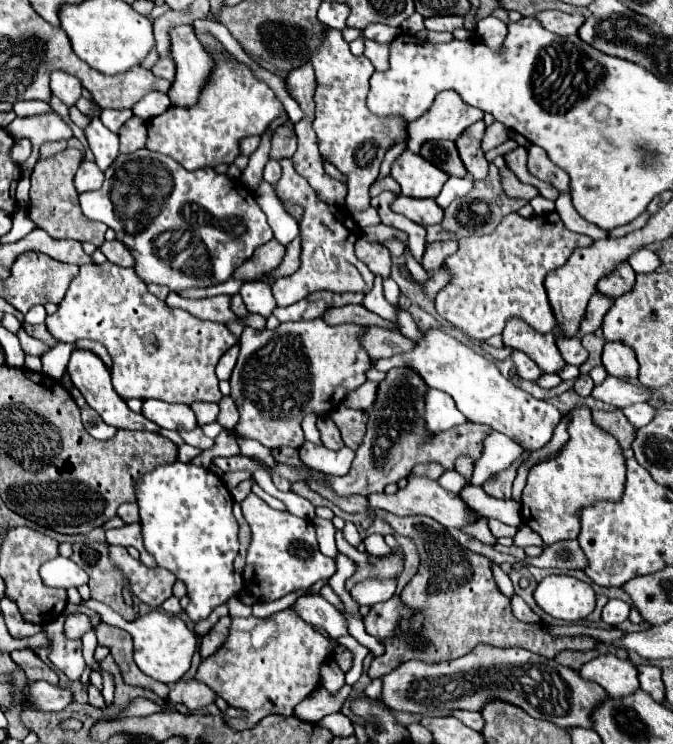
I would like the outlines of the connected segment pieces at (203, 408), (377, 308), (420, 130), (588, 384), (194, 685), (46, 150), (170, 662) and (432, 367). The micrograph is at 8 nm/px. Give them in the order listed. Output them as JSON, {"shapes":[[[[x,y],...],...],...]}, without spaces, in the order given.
{"shapes":[[[[193,402],[191,410],[195,412],[197,424],[201,426],[201,424],[207,424],[207,422],[215,422],[219,406],[215,402]]],[[[375,276],[375,286],[373,286],[373,290],[371,290],[369,294],[365,294],[363,304],[367,306],[367,310],[371,310],[371,312],[379,314],[381,318],[395,322],[395,320],[397,320],[397,310],[395,310],[395,306],[393,306],[393,304],[389,304],[389,302],[385,300],[381,282],[383,282],[383,280],[381,280],[379,276]]],[[[445,90],[433,102],[433,106],[407,128],[409,142],[407,148],[413,154],[419,154],[419,148],[427,140],[457,140],[457,136],[483,118],[479,108],[473,108],[461,102],[461,96],[455,90]]],[[[581,374],[577,378],[573,388],[582,397],[590,396],[594,382],[589,374]]],[[[181,680],[173,686],[171,696],[165,704],[167,704],[167,708],[171,708],[171,706],[181,702],[181,704],[187,704],[189,708],[195,710],[195,708],[205,708],[207,704],[215,702],[215,698],[217,698],[217,694],[209,686],[205,686],[201,682],[195,682],[195,680],[193,682],[183,682]]],[[[45,142],[45,144],[39,148],[39,158],[55,156],[55,154],[61,152],[65,146],[67,146],[67,142]]],[[[69,588],[69,602],[87,606],[97,612],[105,624],[127,630],[133,636],[133,644],[135,644],[135,654],[133,654],[135,664],[139,666],[139,670],[143,674],[151,676],[153,680],[173,684],[191,668],[191,658],[197,652],[197,636],[193,630],[187,628],[187,624],[183,620],[179,620],[179,616],[173,616],[173,614],[167,614],[161,610],[153,610],[137,620],[128,622],[106,604],[93,599],[83,600],[81,594],[77,592],[77,588]]],[[[441,330],[425,332],[423,340],[417,342],[413,352],[377,360],[375,368],[387,372],[395,366],[405,364],[411,364],[425,378],[427,386],[447,392],[469,422],[487,424],[493,430],[507,434],[525,450],[543,448],[551,440],[557,424],[561,422],[562,414],[555,406],[551,406],[545,400],[533,398],[529,392],[509,382],[509,378],[505,378],[493,362],[489,362],[487,358],[473,352],[471,348],[467,348],[465,344],[447,336]]]]}

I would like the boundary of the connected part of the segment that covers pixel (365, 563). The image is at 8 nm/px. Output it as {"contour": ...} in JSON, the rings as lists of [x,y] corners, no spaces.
{"contour":[[[337,530],[337,536],[335,536],[336,546],[339,552],[347,554],[351,560],[357,562],[357,574],[353,574],[345,582],[345,588],[351,590],[355,584],[367,580],[367,578],[381,578],[381,580],[387,580],[387,578],[397,578],[401,572],[403,572],[403,554],[401,552],[391,552],[387,554],[385,558],[377,558],[377,556],[369,556],[367,552],[359,552],[355,546],[351,546],[345,538],[343,538],[343,532]]]}

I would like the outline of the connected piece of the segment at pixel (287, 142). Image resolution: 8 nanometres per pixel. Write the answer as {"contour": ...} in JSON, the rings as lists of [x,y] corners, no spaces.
{"contour":[[[291,126],[279,127],[271,141],[270,159],[280,160],[285,156],[293,156],[297,150],[297,134]]]}

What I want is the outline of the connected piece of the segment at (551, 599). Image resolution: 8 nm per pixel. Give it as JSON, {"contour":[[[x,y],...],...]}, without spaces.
{"contour":[[[551,574],[539,582],[535,602],[553,618],[577,622],[595,610],[595,590],[573,576]]]}

